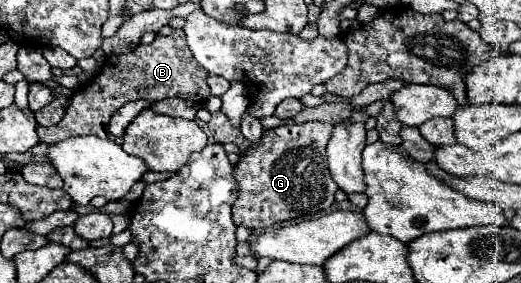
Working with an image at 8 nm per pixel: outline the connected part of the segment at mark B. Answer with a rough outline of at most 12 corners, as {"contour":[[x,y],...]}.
{"contour":[[183,30],[109,56],[41,142],[109,138],[113,112],[163,98],[203,104],[209,72]]}

